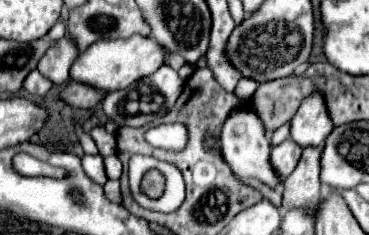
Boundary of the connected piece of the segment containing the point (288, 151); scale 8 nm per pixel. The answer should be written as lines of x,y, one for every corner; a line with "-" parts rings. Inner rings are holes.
286,140
280,146
272,148
272,152
270,152
270,164
272,164
272,170
281,178
281,183
278,186
275,188
270,187
272,190
276,190
276,194
282,196
284,178
290,176
290,172
296,168
296,164
300,160
300,154
302,154
302,148
296,148
292,144
292,140

